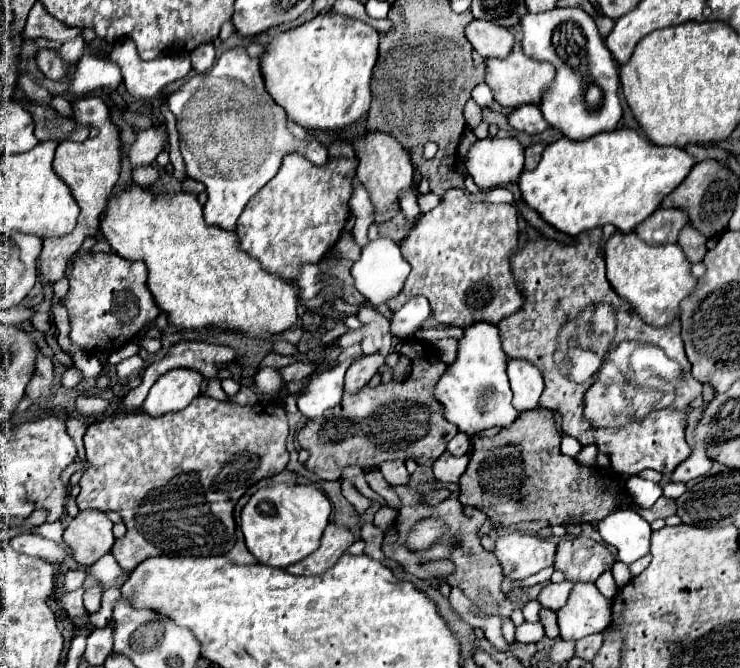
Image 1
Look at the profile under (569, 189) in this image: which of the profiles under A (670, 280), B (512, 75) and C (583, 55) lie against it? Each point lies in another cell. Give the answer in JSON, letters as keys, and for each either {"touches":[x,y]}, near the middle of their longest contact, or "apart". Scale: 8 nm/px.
{"A":{"touches":[626,232]},"B":"apart","C":{"touches":[590,136]}}

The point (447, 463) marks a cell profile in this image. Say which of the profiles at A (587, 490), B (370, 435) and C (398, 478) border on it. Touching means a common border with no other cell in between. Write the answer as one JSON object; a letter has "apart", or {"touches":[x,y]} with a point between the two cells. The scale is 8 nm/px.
{"A":{"touches":[466,468]},"B":{"touches":[438,457]},"C":"apart"}

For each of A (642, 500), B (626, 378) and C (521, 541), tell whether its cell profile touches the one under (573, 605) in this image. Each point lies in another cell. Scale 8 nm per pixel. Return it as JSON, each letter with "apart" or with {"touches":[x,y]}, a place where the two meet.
{"A":"apart","B":"apart","C":"apart"}

